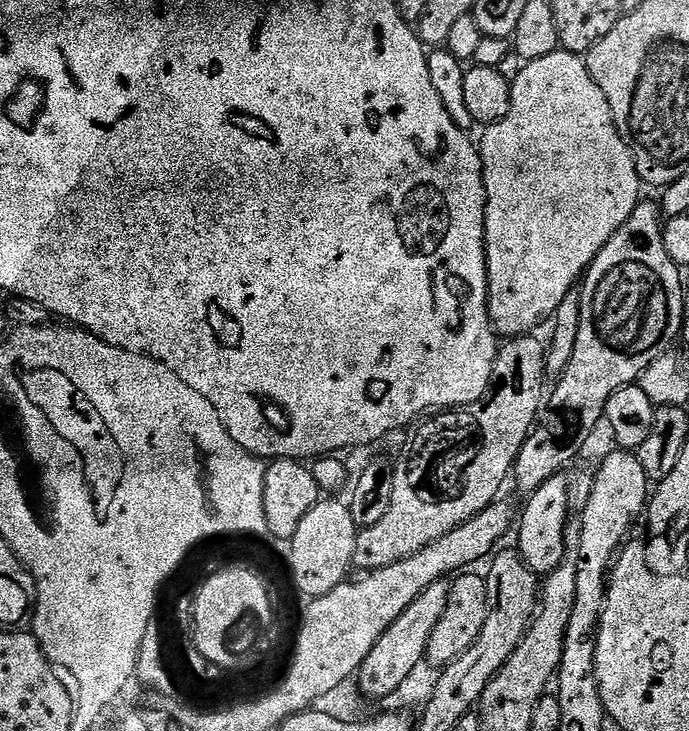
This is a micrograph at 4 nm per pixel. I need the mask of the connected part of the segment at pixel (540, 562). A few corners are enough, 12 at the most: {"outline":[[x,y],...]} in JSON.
{"outline":[[550,478],[518,516],[520,557],[537,577],[564,561],[570,480]]}

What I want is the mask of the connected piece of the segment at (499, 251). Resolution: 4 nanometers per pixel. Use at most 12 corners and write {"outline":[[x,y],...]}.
{"outline":[[583,55],[478,140],[488,316],[555,317],[642,181]]}

